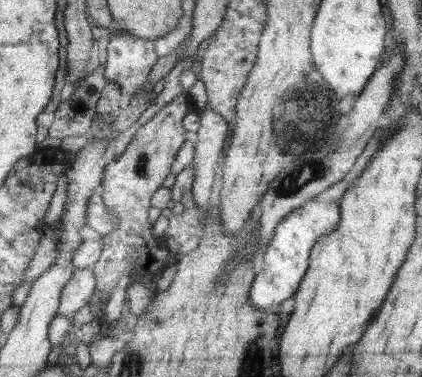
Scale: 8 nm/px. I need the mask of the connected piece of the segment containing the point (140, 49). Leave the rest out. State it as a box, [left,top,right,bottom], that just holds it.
[106,29,159,100]

